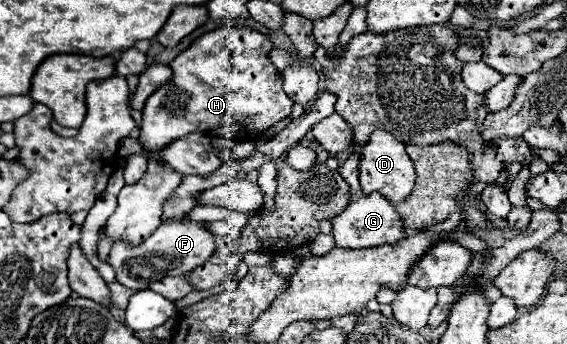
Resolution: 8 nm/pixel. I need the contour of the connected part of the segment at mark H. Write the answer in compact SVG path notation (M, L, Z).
M220 27L202 37L198 37L188 49L184 49L172 63L174 77L170 83L162 85L144 105L142 125L140 125L140 143L144 147L144 155L148 159L158 159L158 151L168 147L174 139L180 139L188 133L206 133L206 135L222 135L224 139L234 137L250 137L238 141L254 141L266 129L286 119L292 111L292 101L282 91L282 75L270 63L268 53L272 43L266 35L248 29L248 27Z

